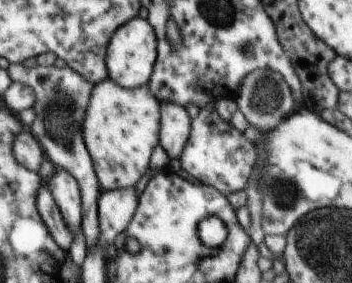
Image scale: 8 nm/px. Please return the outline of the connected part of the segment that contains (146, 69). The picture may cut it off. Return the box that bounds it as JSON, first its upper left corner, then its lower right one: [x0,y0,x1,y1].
[106,16,157,89]

